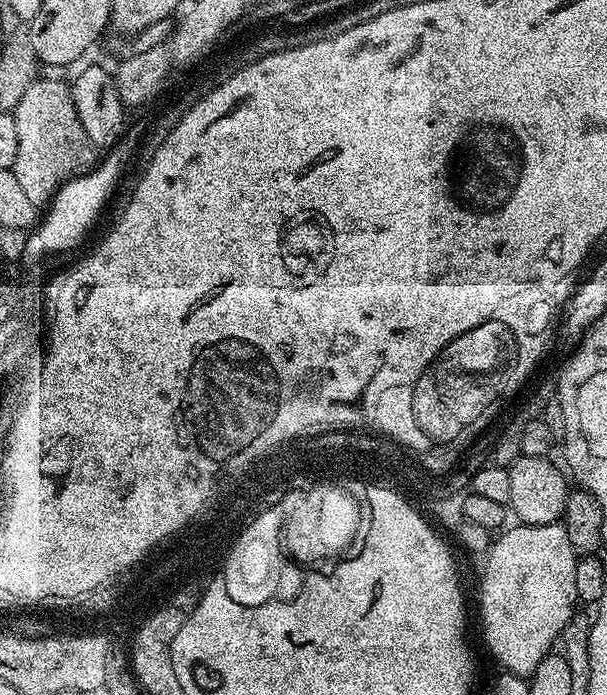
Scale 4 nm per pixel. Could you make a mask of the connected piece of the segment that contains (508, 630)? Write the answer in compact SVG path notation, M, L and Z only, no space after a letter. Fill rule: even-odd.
M517 523L516 528L505 527L499 533L500 536L491 541L490 547L483 557L484 573L480 576L480 624L484 627L484 640L488 643L488 648L492 651L492 656L501 665L505 672L513 672L515 676L531 677L533 670L557 647L560 635L564 633L564 628L570 622L570 618L577 611L578 601L576 599L576 587L574 586L574 570L578 559L576 552L570 546L570 534L566 534L563 523L554 524L522 524Z

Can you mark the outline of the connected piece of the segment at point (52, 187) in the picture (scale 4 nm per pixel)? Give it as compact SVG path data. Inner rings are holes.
M37 78L25 90L14 115L18 126L18 158L14 158L11 170L30 202L47 205L64 184L97 166L97 149L92 147L78 122L72 105L72 89L67 83Z

